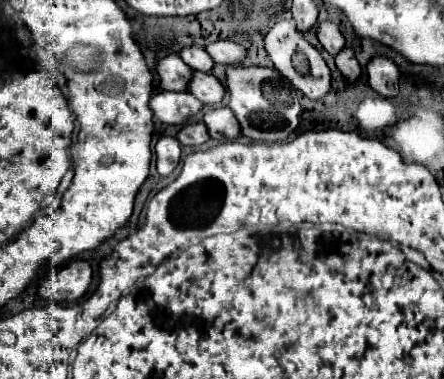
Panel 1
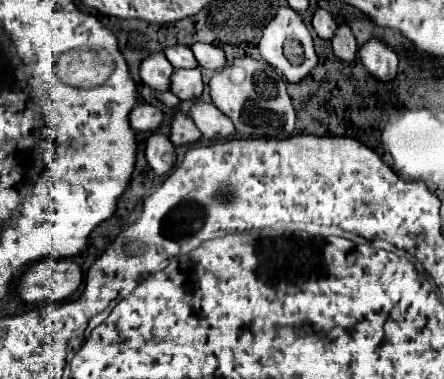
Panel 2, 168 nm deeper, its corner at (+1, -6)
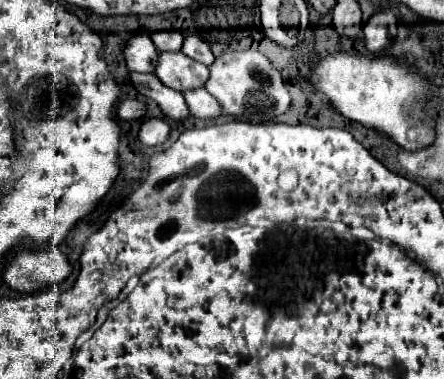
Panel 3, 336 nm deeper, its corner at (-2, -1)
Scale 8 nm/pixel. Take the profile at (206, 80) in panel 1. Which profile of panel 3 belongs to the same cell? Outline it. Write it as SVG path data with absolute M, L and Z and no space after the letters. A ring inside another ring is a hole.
M160 52L154 74L178 92L200 88L208 80L208 68L182 52Z

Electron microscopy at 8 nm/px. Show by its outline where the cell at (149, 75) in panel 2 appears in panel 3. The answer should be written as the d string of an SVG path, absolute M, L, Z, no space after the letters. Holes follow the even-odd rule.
M136 34L128 40L124 50L124 62L132 72L154 72L152 66L156 64L156 46L146 34Z

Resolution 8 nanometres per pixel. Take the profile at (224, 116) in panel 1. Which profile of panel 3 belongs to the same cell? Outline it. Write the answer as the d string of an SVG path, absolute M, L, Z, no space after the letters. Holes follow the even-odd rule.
M204 88L186 90L184 98L186 98L190 114L196 116L196 118L214 118L222 112L216 98L212 98L212 94L208 94Z

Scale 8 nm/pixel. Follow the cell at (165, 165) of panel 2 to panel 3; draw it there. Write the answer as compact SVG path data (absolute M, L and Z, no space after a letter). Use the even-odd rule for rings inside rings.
M144 118L142 126L140 126L140 132L138 132L138 138L146 146L160 146L160 144L166 142L168 134L170 134L170 126L168 126L166 120L162 120L162 118Z

